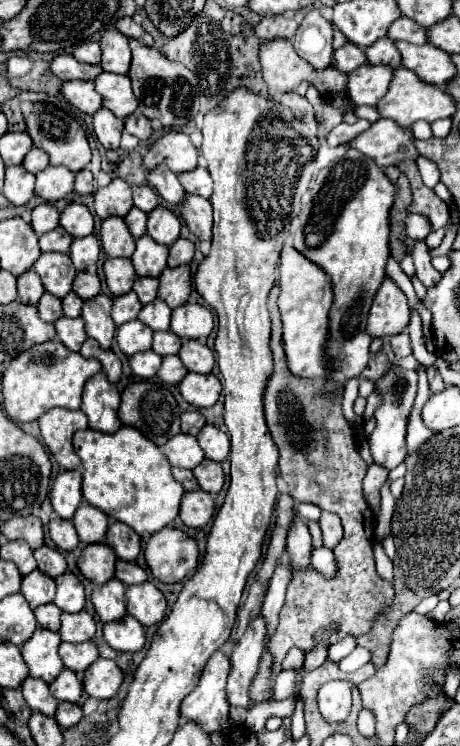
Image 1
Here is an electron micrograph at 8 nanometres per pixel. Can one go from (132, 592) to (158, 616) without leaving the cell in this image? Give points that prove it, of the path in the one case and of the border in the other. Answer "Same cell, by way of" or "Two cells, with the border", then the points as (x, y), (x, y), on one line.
Same cell, by way of (146, 618)

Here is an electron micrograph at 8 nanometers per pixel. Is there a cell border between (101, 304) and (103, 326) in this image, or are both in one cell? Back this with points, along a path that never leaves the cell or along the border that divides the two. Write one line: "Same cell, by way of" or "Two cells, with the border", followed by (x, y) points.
Same cell, by way of (100, 315)

